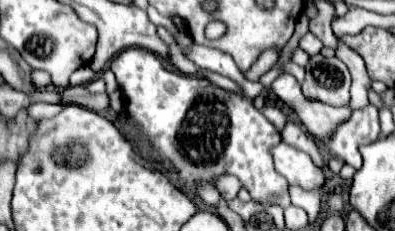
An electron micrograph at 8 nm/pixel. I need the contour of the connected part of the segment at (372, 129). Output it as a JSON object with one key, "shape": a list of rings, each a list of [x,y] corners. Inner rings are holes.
{"shape":[[[369,104],[367,108],[353,110],[351,118],[339,124],[337,132],[329,136],[327,148],[331,154],[343,158],[345,164],[359,170],[361,168],[359,146],[375,142],[377,138],[379,138],[379,116],[377,108]]]}

